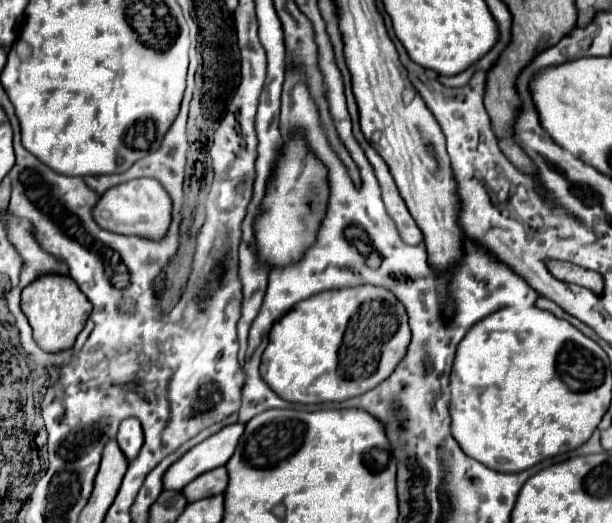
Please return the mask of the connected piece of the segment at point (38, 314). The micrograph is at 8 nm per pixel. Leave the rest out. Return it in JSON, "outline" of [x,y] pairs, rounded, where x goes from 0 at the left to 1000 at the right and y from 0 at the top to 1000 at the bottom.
{"outline":[[[74,526],[38,553],[34,591],[54,629],[54,652],[74,675],[100,675],[100,671],[109,671],[119,663],[119,656],[123,656],[126,641],[132,637],[132,629],[139,625],[139,614],[152,587],[116,530]]]}

